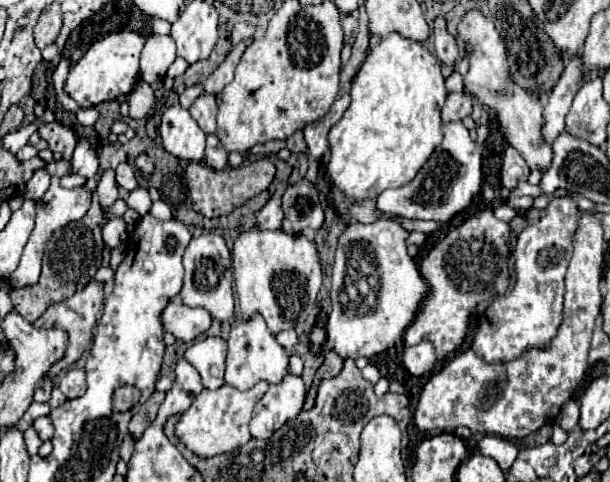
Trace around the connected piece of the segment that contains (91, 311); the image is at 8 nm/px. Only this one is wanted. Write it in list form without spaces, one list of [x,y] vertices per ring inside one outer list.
[[[93,280],[93,282],[89,282],[81,292],[75,292],[71,298],[49,306],[49,308],[35,320],[35,328],[59,328],[59,330],[65,330],[67,336],[69,336],[69,346],[67,346],[67,350],[65,350],[65,356],[49,368],[49,372],[45,374],[45,378],[57,376],[61,370],[69,368],[75,360],[81,358],[85,346],[87,346],[89,340],[93,338],[93,328],[95,328],[97,316],[101,316],[101,308],[103,308],[103,286],[99,286],[99,282]]]

